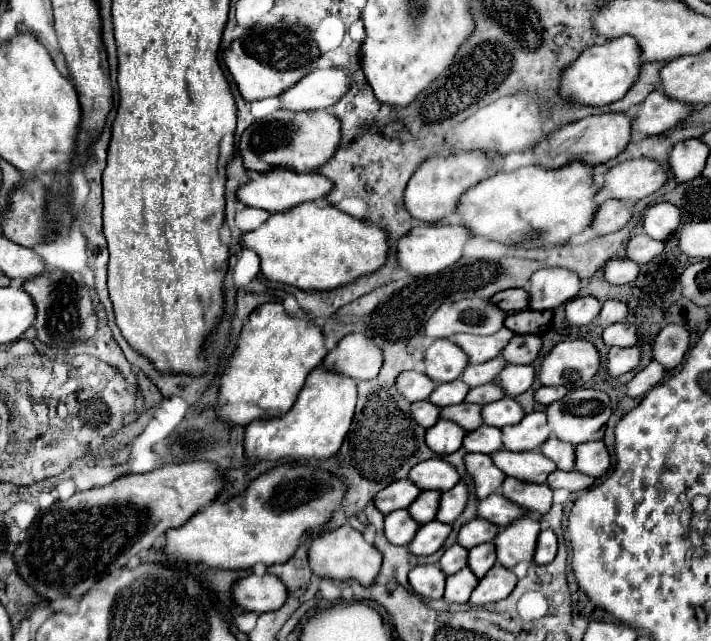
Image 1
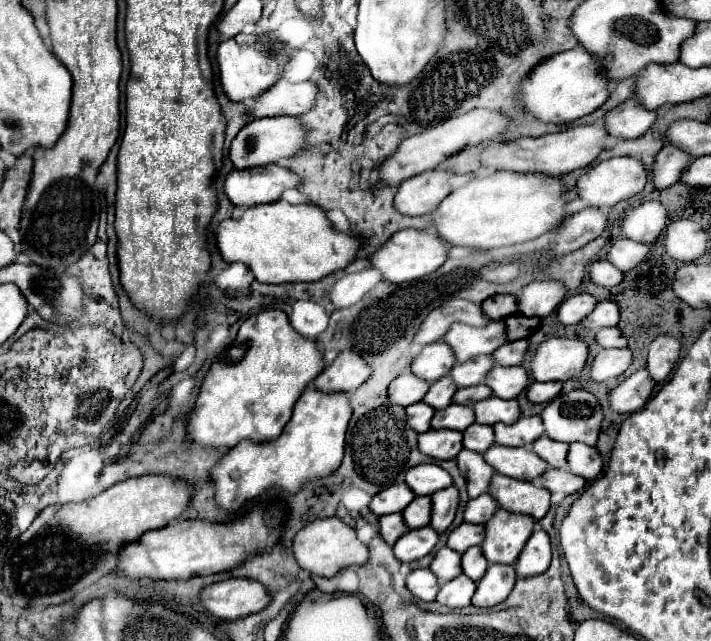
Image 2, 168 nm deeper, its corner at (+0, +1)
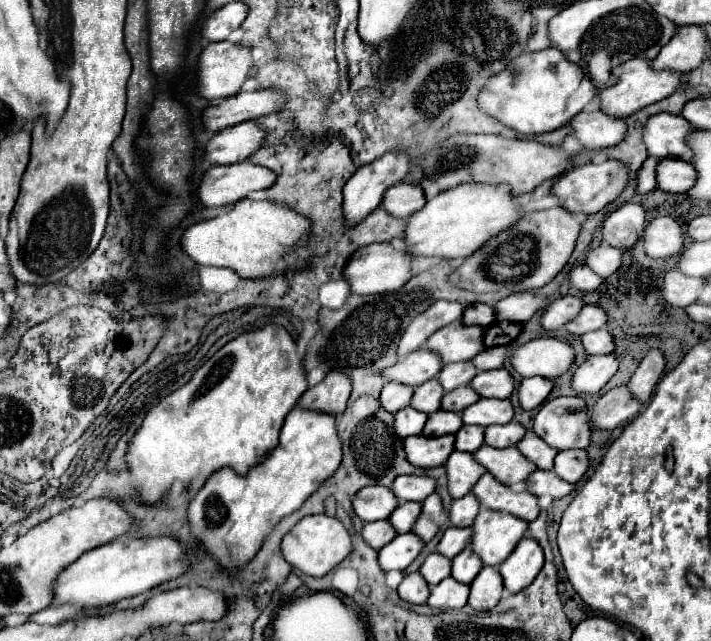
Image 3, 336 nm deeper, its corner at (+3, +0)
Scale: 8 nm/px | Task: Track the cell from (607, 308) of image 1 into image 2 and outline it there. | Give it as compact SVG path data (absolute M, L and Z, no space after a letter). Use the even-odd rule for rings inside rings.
M606 300L606 302L598 302L596 308L592 310L592 314L586 316L580 324L586 328L592 328L592 330L600 330L604 326L618 326L618 320L620 320L618 304Z

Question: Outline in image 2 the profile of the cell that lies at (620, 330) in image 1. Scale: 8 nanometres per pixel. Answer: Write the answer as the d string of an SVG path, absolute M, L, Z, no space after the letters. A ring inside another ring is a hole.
M602 328L602 330L598 330L596 342L602 348L626 348L626 336L618 328Z

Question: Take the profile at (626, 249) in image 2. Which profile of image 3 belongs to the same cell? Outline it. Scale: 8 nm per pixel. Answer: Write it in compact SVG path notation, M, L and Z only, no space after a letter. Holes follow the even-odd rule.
M601 243L599 247L591 249L585 255L585 261L583 263L589 269L593 269L599 277L605 279L605 277L613 275L621 267L621 255L623 255L621 249L615 249L611 245L607 245L607 243Z

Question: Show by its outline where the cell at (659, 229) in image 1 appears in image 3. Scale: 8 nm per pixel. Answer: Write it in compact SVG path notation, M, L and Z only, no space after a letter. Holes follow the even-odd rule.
M625 203L603 223L603 241L617 249L629 249L645 229L645 211L641 205Z

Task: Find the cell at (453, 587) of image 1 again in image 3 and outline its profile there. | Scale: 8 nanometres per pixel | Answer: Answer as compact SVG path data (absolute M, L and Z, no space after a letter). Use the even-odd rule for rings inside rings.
M447 577L431 589L427 605L441 611L461 609L467 605L467 597L469 597L469 585L457 583L453 577Z

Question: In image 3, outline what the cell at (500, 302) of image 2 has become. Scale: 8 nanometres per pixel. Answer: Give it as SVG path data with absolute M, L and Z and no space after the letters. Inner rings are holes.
M469 305L463 313L463 321L465 325L481 325L481 327L489 327L495 321L495 311L491 305Z

